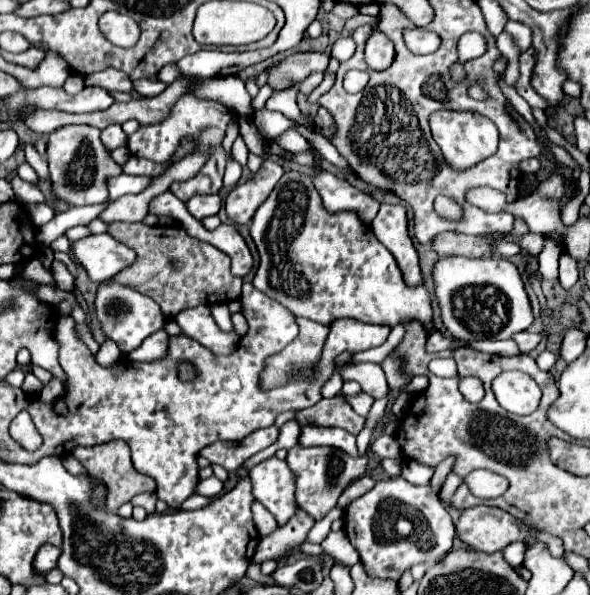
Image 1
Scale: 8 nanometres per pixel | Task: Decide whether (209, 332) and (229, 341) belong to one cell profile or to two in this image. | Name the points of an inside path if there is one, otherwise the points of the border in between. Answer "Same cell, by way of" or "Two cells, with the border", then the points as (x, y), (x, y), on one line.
Same cell, by way of (219, 341)

